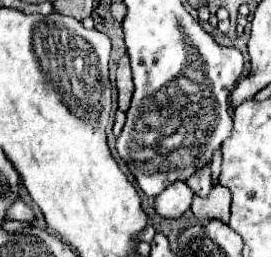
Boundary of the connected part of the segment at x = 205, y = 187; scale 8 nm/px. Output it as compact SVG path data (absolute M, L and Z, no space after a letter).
M204 167L204 169L196 171L196 173L186 181L186 185L194 191L194 195L206 197L206 195L212 191L212 183L210 183L210 167Z

